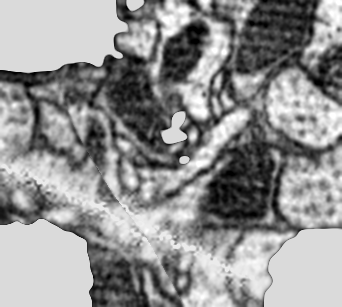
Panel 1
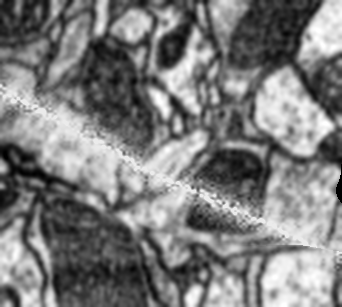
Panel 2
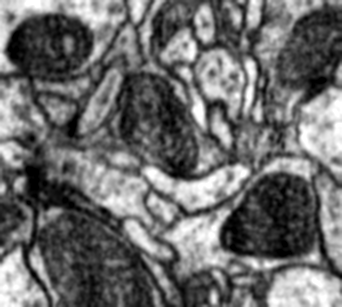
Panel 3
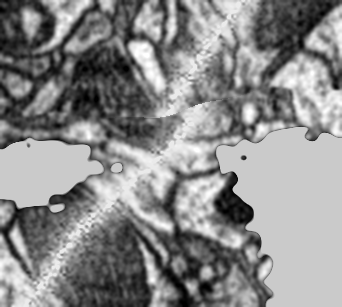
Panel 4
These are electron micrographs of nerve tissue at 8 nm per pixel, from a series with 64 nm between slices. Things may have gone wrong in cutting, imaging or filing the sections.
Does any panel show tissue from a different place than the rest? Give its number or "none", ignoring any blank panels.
none

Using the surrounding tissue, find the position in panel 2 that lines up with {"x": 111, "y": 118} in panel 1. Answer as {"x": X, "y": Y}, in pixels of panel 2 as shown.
{"x": 97, "y": 115}

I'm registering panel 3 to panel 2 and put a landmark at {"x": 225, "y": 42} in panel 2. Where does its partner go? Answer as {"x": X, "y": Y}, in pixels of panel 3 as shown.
{"x": 269, "y": 70}

